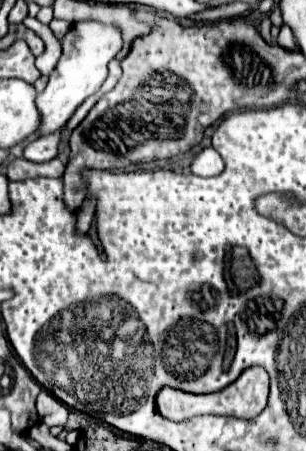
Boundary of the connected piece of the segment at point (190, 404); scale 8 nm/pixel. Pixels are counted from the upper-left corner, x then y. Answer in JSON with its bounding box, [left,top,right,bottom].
[157,366,269,422]

